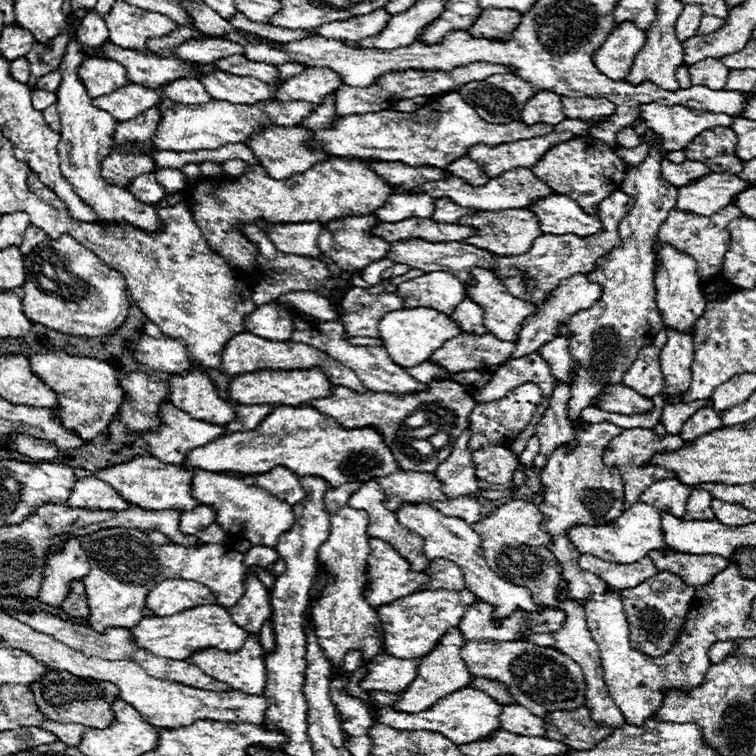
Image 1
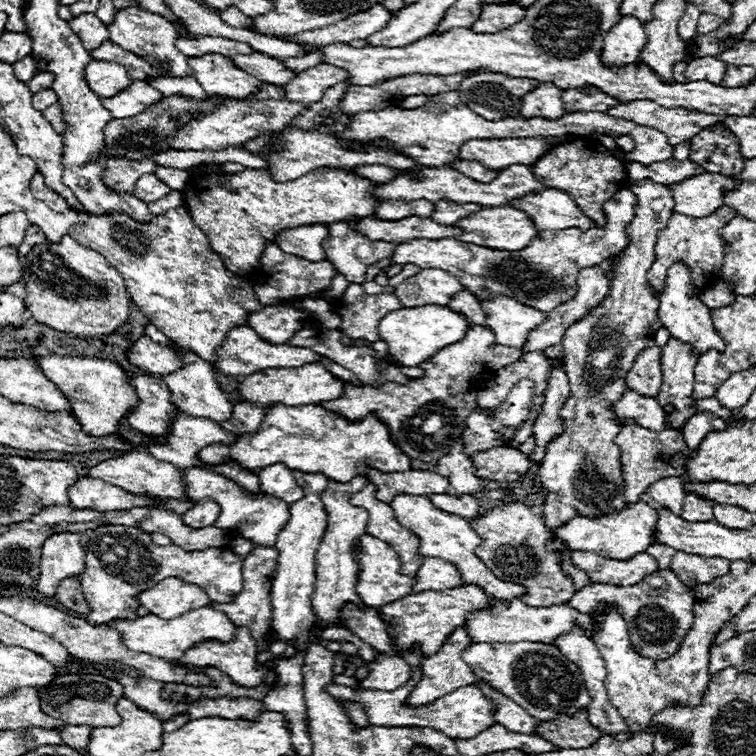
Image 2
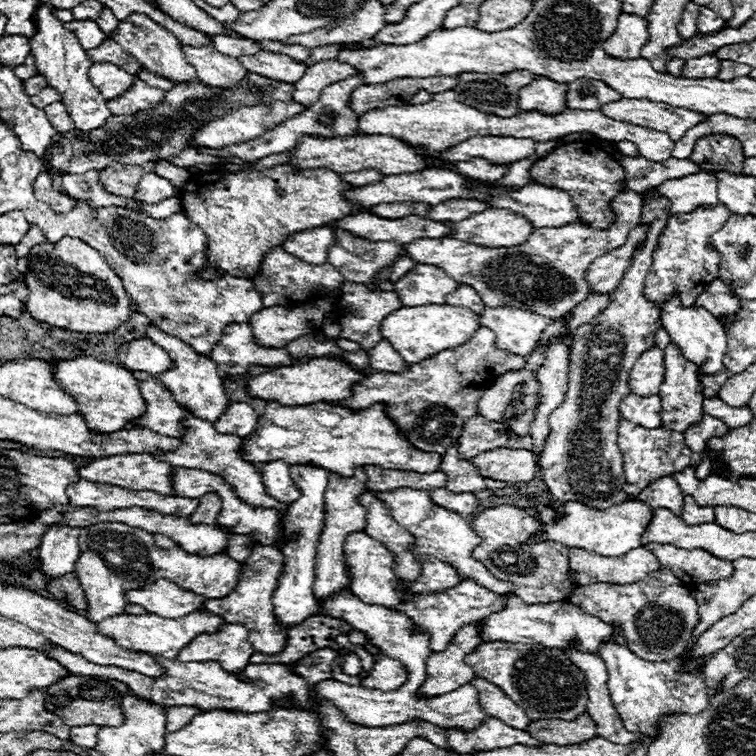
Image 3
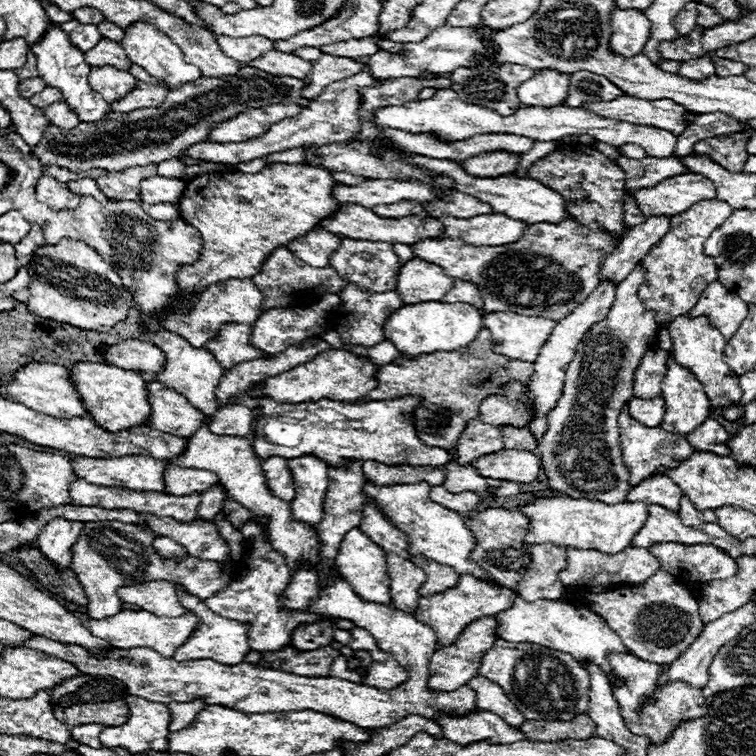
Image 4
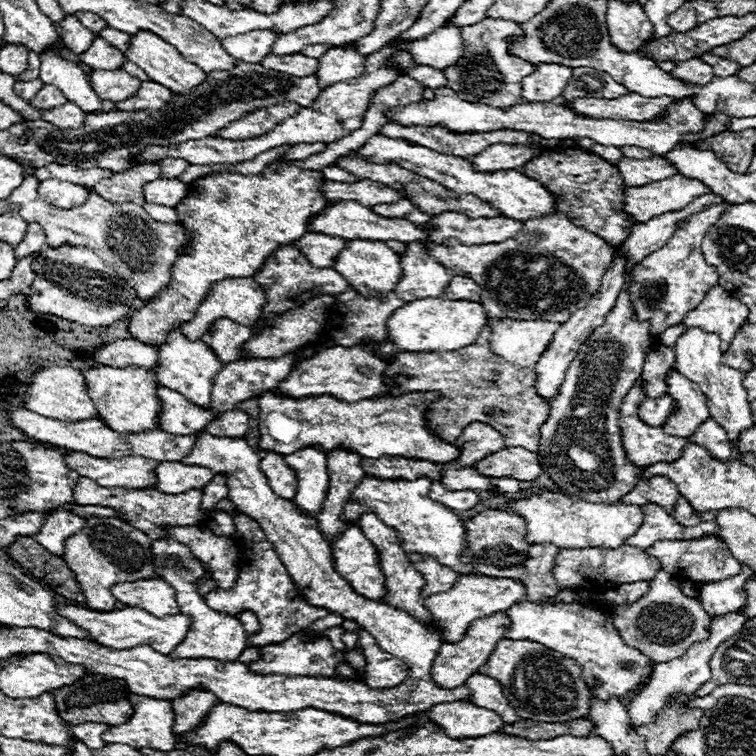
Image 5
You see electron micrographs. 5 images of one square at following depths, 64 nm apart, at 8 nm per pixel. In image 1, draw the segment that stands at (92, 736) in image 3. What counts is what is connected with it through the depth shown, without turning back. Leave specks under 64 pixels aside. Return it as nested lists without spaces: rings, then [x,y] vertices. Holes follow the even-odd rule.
[[[46,720],[42,728],[56,734],[56,738],[68,746],[78,746],[78,742],[82,740],[82,730],[84,730],[82,724],[60,724],[54,720]]]

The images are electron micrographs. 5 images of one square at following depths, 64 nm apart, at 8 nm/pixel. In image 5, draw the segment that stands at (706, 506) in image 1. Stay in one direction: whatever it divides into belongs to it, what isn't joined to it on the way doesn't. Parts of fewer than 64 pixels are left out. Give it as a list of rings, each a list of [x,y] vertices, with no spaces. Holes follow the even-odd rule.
[[[684,496],[678,498],[676,502],[676,510],[672,512],[676,518],[678,518],[678,524],[682,526],[696,526],[700,522],[708,522],[708,520],[714,520],[714,512],[696,512]]]

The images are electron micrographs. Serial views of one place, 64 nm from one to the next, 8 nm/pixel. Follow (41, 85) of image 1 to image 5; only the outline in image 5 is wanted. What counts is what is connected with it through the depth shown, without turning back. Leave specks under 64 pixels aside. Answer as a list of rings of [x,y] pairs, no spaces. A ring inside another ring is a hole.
[[[40,78],[28,80],[28,82],[16,82],[16,84],[14,84],[14,92],[16,92],[20,98],[30,100],[30,98],[34,98],[34,94],[36,94],[38,90],[42,90],[42,86],[46,86],[46,84],[44,84]]]

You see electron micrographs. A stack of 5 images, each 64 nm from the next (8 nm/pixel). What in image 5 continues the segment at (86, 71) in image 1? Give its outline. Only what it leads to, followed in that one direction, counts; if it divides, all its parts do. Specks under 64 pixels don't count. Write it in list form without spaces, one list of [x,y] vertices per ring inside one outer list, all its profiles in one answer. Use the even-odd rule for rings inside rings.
[[[92,70],[90,86],[102,100],[122,102],[138,92],[140,80],[126,74],[124,70]]]

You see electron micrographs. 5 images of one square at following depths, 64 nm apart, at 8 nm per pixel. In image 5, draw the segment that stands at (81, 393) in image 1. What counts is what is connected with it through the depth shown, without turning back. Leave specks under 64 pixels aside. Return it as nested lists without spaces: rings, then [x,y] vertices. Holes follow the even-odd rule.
[[[90,366],[82,370],[88,396],[98,408],[98,418],[114,432],[138,432],[158,428],[158,400],[156,400],[156,376],[142,368],[112,368]]]

